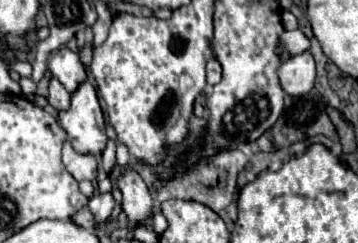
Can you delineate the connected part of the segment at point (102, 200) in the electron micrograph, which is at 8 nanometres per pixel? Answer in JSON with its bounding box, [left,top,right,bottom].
[88,192,114,222]

